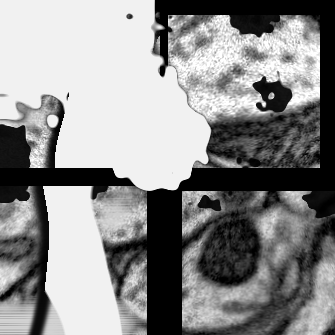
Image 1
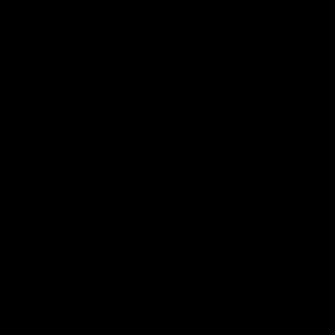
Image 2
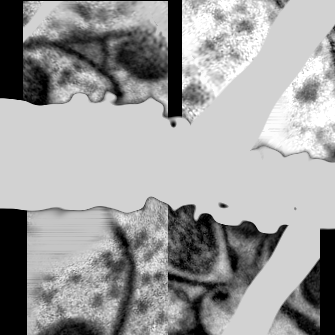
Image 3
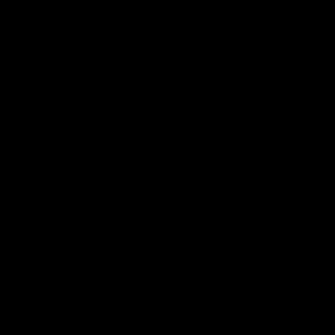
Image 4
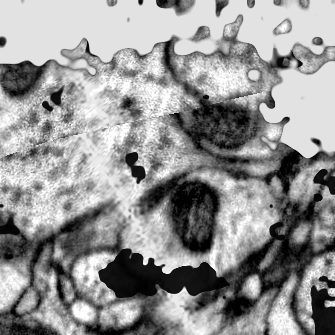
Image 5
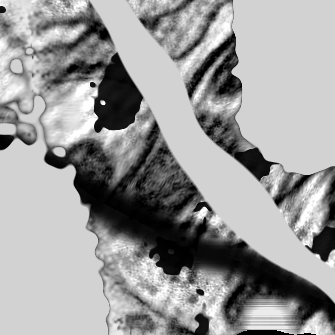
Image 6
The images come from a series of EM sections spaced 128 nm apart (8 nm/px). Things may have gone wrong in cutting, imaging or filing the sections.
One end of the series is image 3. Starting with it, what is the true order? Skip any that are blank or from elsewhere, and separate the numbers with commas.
3, 1, 5, 6

